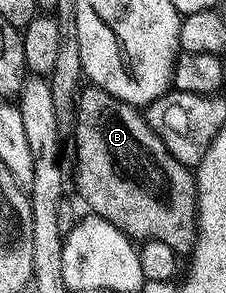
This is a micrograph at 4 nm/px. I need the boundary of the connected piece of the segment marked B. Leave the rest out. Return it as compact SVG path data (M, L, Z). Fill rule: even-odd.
M87 85L84 91L83 89L84 87L78 92L79 100L75 103L75 187L79 190L84 205L87 206L86 210L90 214L109 221L109 225L113 225L118 231L125 233L132 241L151 240L169 245L169 248L173 249L179 257L185 256L186 251L194 252L196 240L199 237L199 191L195 187L195 175L192 168L177 161L177 157L173 157L173 153L169 153L169 149L165 149L161 137L157 137L157 133L153 133L153 129L147 123L146 114L140 108L132 107L130 103L121 101L94 85Z

